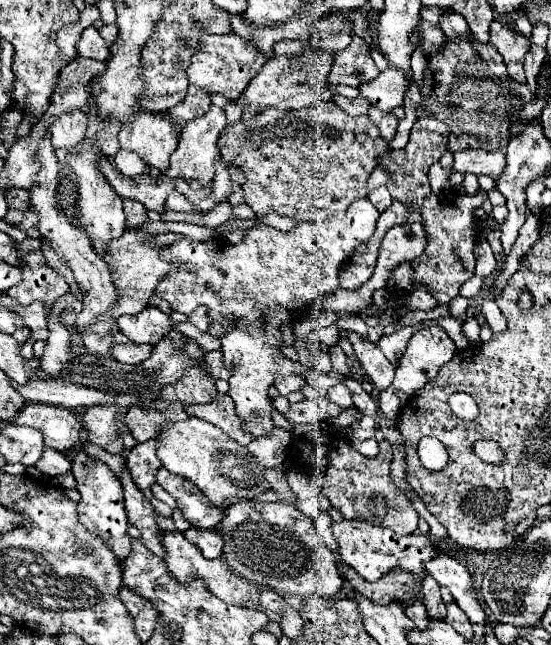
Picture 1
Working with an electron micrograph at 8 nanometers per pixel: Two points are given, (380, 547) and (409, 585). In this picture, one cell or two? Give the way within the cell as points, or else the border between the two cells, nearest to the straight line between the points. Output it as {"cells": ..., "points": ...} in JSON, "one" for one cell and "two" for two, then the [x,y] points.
{"cells":"two","points":[[347,566],[353,568],[367,582],[376,582],[385,574],[389,574],[391,570],[396,569],[412,572],[421,580]]}

